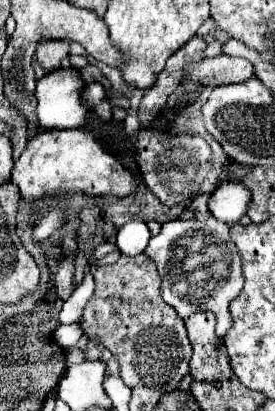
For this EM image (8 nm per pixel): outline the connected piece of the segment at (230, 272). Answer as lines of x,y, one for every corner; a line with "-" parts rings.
208,217
206,221
198,219
176,219
162,225
160,233
150,237
144,253
156,263
162,285
160,297
168,303
182,319
190,317
196,311
202,311
202,299
206,299
204,309
212,311
218,319
216,335
224,337
230,329
228,303
236,299
244,287
242,259
236,245
230,239
230,227
226,223

